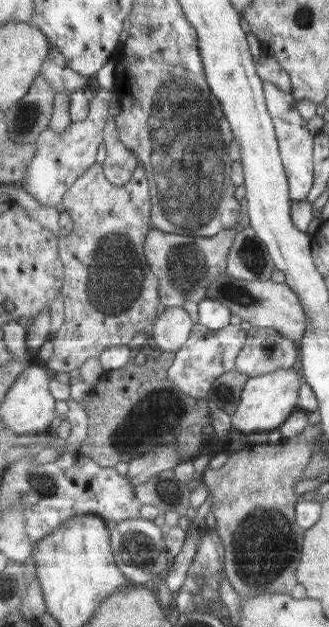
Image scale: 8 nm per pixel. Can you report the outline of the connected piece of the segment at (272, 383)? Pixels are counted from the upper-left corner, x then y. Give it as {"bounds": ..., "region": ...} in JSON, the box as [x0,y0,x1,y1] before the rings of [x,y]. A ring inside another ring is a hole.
{"bounds":[232,367,304,433],"region":[[[294,367],[266,375],[251,377],[238,412],[232,415],[233,425],[245,433],[270,432],[281,427],[302,405],[304,379]]]}

